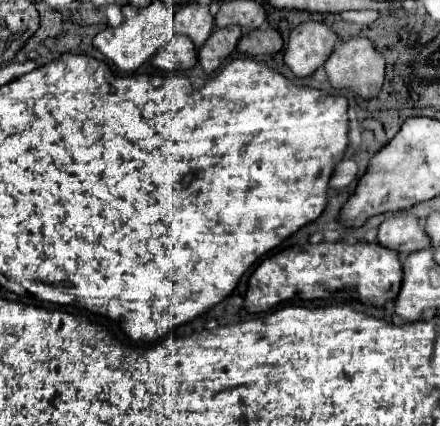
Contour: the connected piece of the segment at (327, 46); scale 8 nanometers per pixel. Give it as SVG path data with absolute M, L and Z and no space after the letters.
M306 22L290 32L284 62L294 76L312 76L332 54L334 44L336 34L328 26L320 22Z

